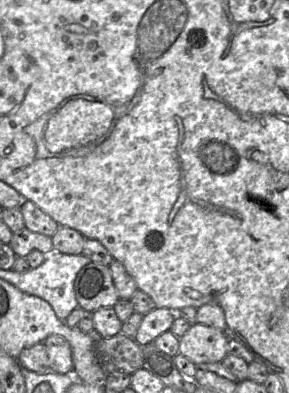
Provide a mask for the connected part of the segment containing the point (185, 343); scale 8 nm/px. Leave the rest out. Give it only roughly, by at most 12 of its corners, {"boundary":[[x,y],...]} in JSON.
{"boundary":[[196,323],[179,339],[194,364],[221,362],[228,335]]}

